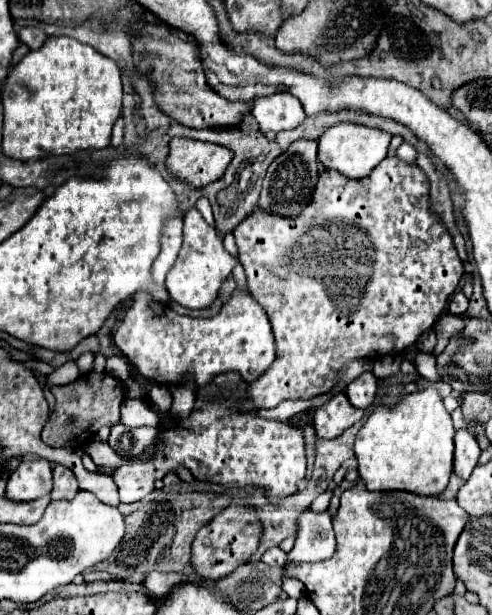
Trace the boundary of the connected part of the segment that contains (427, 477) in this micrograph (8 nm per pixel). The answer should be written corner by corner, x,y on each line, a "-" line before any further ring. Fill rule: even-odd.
426,387
416,393
402,395
392,407
388,405
378,405
368,421
362,425
362,429
356,433
354,441
354,455
358,461
358,473
360,479
364,481
368,491
410,491
416,495
438,495
446,489
448,479
452,475
452,465
454,465
454,441
450,435
428,435
428,443
422,441
420,447
416,449
416,439
422,439
422,423
452,423
450,413
442,405
442,397
436,389

